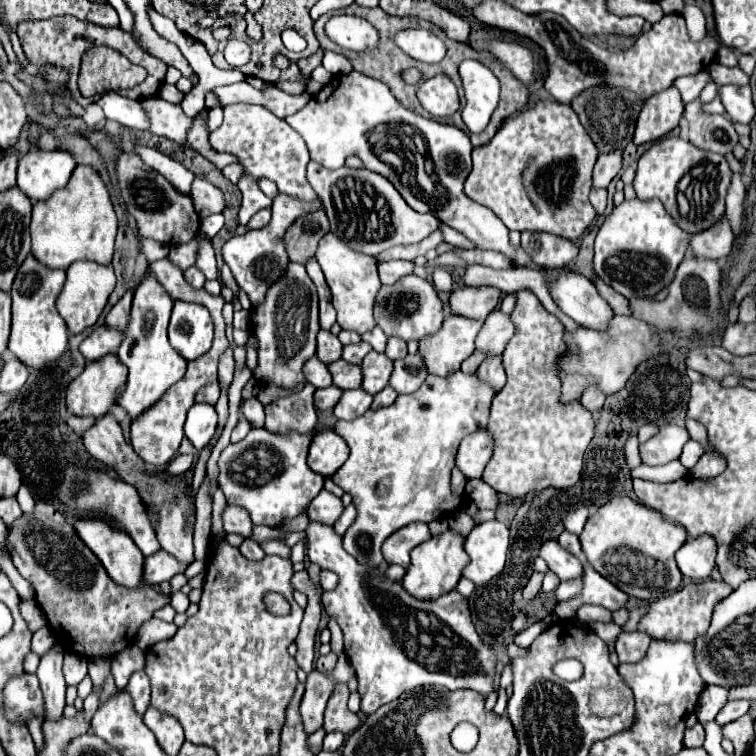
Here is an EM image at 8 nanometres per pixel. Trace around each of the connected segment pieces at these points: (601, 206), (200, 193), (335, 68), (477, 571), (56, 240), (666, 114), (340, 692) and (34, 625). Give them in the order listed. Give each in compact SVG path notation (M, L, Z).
M591 190L591 204L597 210L597 214L603 214L605 210L605 202L607 202L607 190Z
M195 180L191 186L191 196L195 210L200 218L222 213L226 208L225 196L217 186L207 180Z
M325 52L325 56L323 56L323 66L325 66L331 74L335 74L335 76L347 74L347 72L353 70L351 62L349 62L343 54L337 54L337 52Z
M491 520L473 526L473 530L465 538L465 552L469 554L471 562L463 570L463 576L477 586L487 584L503 570L507 548L509 528L503 522Z
M79 164L67 188L59 188L47 200L33 204L31 218L31 252L49 268L67 268L75 260L111 262L117 236L117 216L109 198L109 190L93 166Z
M675 86L647 98L643 104L643 110L639 112L639 118L637 118L633 144L639 146L639 144L653 142L653 140L665 136L667 132L677 128L681 114L683 114L681 96Z
M339 684L333 692L333 696L329 698L327 710L325 710L325 724L323 730L325 732L343 732L349 734L351 730L355 730L359 726L359 718L357 714L349 712L347 708L347 699L349 698L349 689L345 684Z
M21 600L21 612L23 612L23 618L27 620L27 626L31 628L31 632L37 632L39 628L47 626L47 618L35 600L31 600L31 602Z

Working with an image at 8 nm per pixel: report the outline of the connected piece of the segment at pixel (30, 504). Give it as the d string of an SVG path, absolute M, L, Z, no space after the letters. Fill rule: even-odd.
M25 484L17 492L17 502L19 502L19 506L21 506L21 510L25 514L31 514L35 510L35 500L33 500L33 496L31 496L31 492L29 492L29 488Z

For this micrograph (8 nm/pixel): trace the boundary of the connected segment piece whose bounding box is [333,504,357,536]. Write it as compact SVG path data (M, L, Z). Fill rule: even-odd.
M349 504L347 508L345 508L345 512L341 514L341 518L333 524L333 528L335 528L335 532L339 532L341 536L345 534L345 530L353 524L353 520L355 520L355 516L357 516L357 512L355 512L355 504Z

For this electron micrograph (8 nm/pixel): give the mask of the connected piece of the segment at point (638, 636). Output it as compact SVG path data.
M621 632L619 634L619 640L615 644L619 662L641 660L645 656L645 650L647 650L649 642L651 642L651 636L645 634L645 632L633 632L633 634Z

